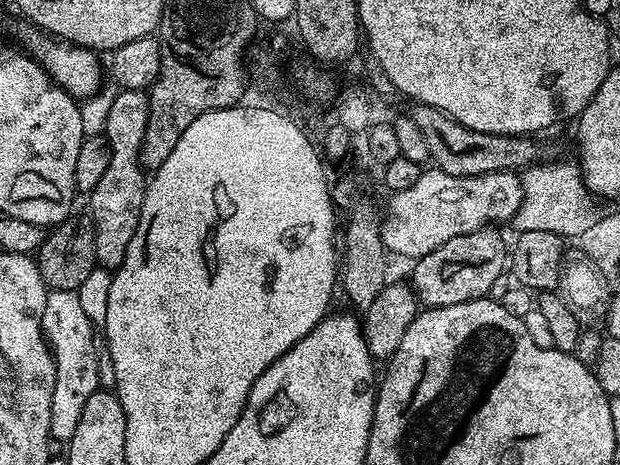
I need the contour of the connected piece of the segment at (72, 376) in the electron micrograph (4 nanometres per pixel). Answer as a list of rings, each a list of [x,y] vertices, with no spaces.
[[[52,290],[47,293],[41,324],[54,358],[50,435],[55,441],[68,442],[76,432],[89,396],[101,385],[95,352],[98,345],[97,339],[94,339],[96,330],[81,307],[77,291],[73,290]]]

